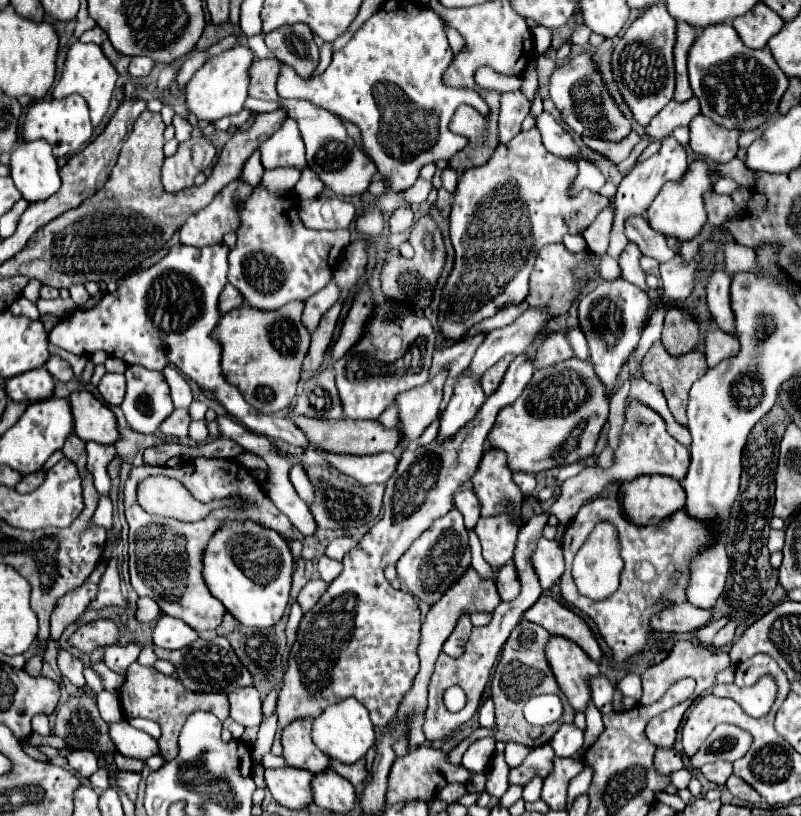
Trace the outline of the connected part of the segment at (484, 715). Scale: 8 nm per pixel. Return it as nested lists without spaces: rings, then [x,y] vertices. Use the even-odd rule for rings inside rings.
[[[485,700],[479,708],[479,722],[483,728],[489,728],[489,730],[495,730],[495,714],[493,714],[493,702],[491,700]]]

